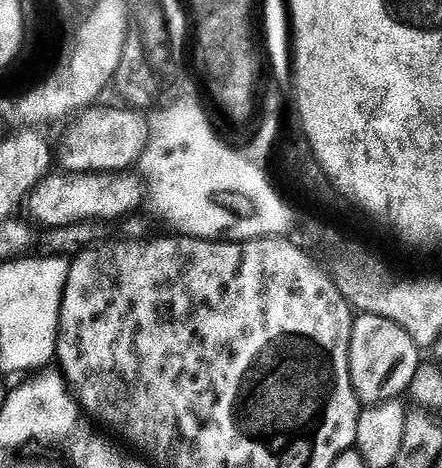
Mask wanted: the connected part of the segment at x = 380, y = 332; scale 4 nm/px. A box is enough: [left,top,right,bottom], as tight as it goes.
[348,314,417,405]

